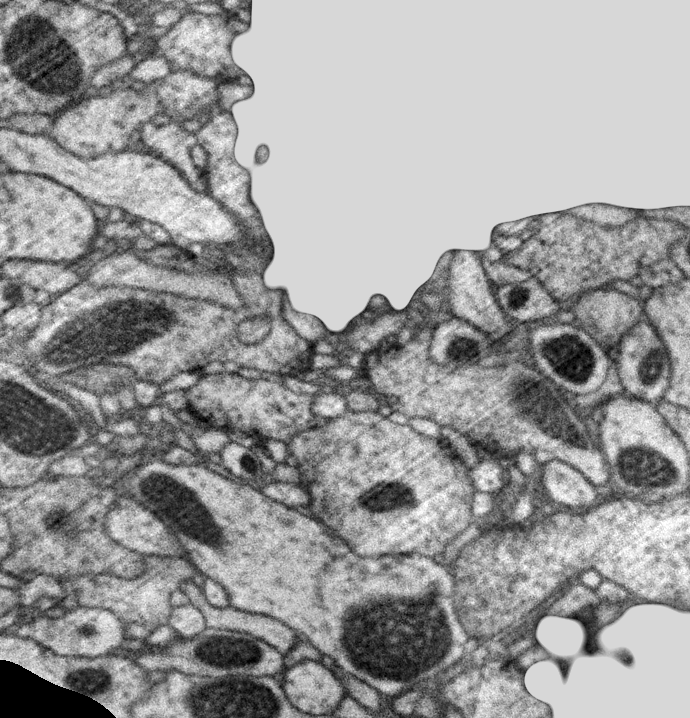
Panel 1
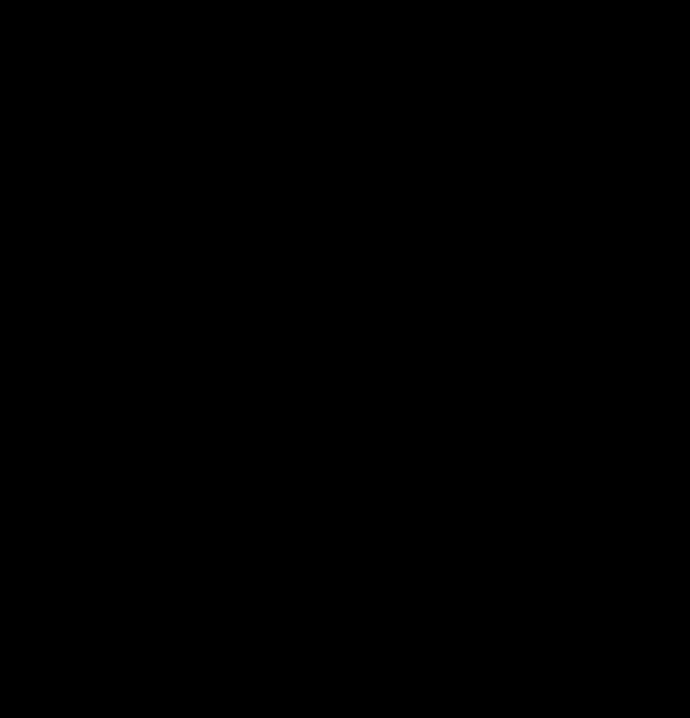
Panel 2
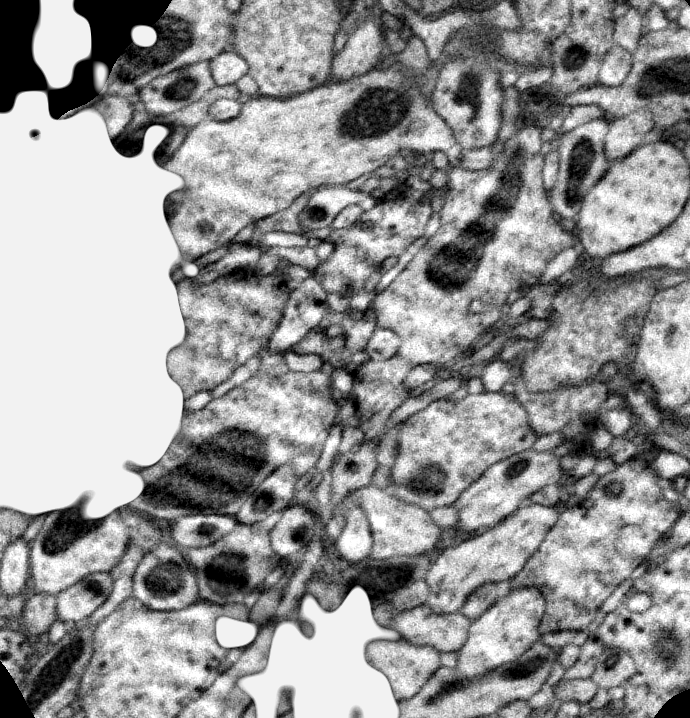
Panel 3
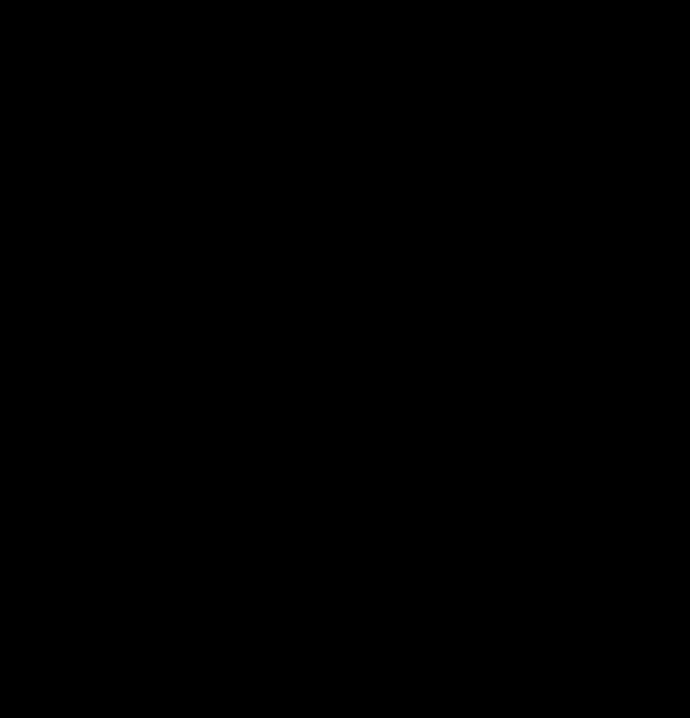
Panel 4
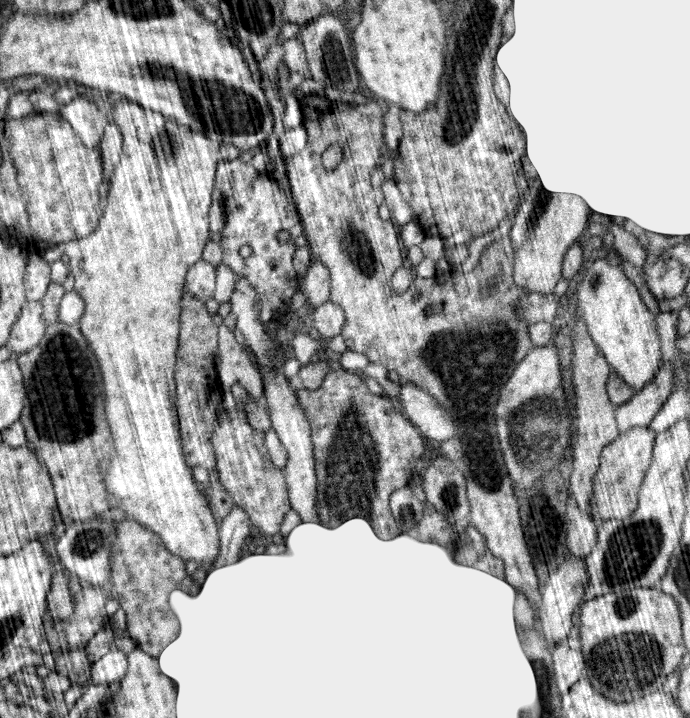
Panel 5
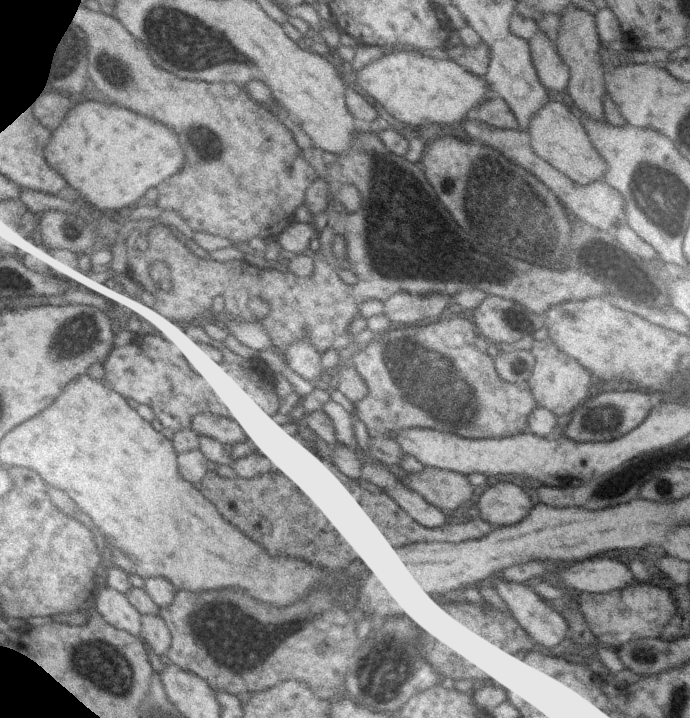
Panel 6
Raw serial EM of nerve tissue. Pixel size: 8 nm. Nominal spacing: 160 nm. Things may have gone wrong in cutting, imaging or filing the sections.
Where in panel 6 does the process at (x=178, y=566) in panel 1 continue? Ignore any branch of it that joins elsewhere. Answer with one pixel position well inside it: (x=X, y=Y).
(x=41, y=560)

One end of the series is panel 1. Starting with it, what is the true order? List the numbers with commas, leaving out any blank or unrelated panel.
1, 3, 5, 6

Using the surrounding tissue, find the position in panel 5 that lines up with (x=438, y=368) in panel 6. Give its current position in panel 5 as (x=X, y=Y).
(x=366, y=443)

